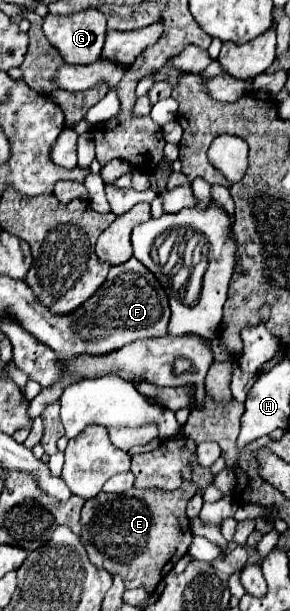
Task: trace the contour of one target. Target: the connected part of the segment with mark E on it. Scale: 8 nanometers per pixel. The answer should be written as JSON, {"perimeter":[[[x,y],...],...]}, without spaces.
{"perimeter":[[[187,481],[185,489],[175,491],[133,487],[119,495],[99,493],[97,497],[85,501],[79,539],[89,555],[89,561],[111,575],[119,575],[125,589],[145,585],[153,591],[191,545],[193,533],[185,515],[185,505],[195,493],[197,487]]]}

